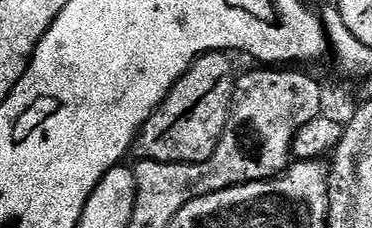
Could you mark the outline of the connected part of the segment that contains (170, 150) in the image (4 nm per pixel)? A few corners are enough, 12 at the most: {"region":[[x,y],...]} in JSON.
{"region":[[195,58],[138,131],[151,162],[203,162],[228,120],[236,69]]}

